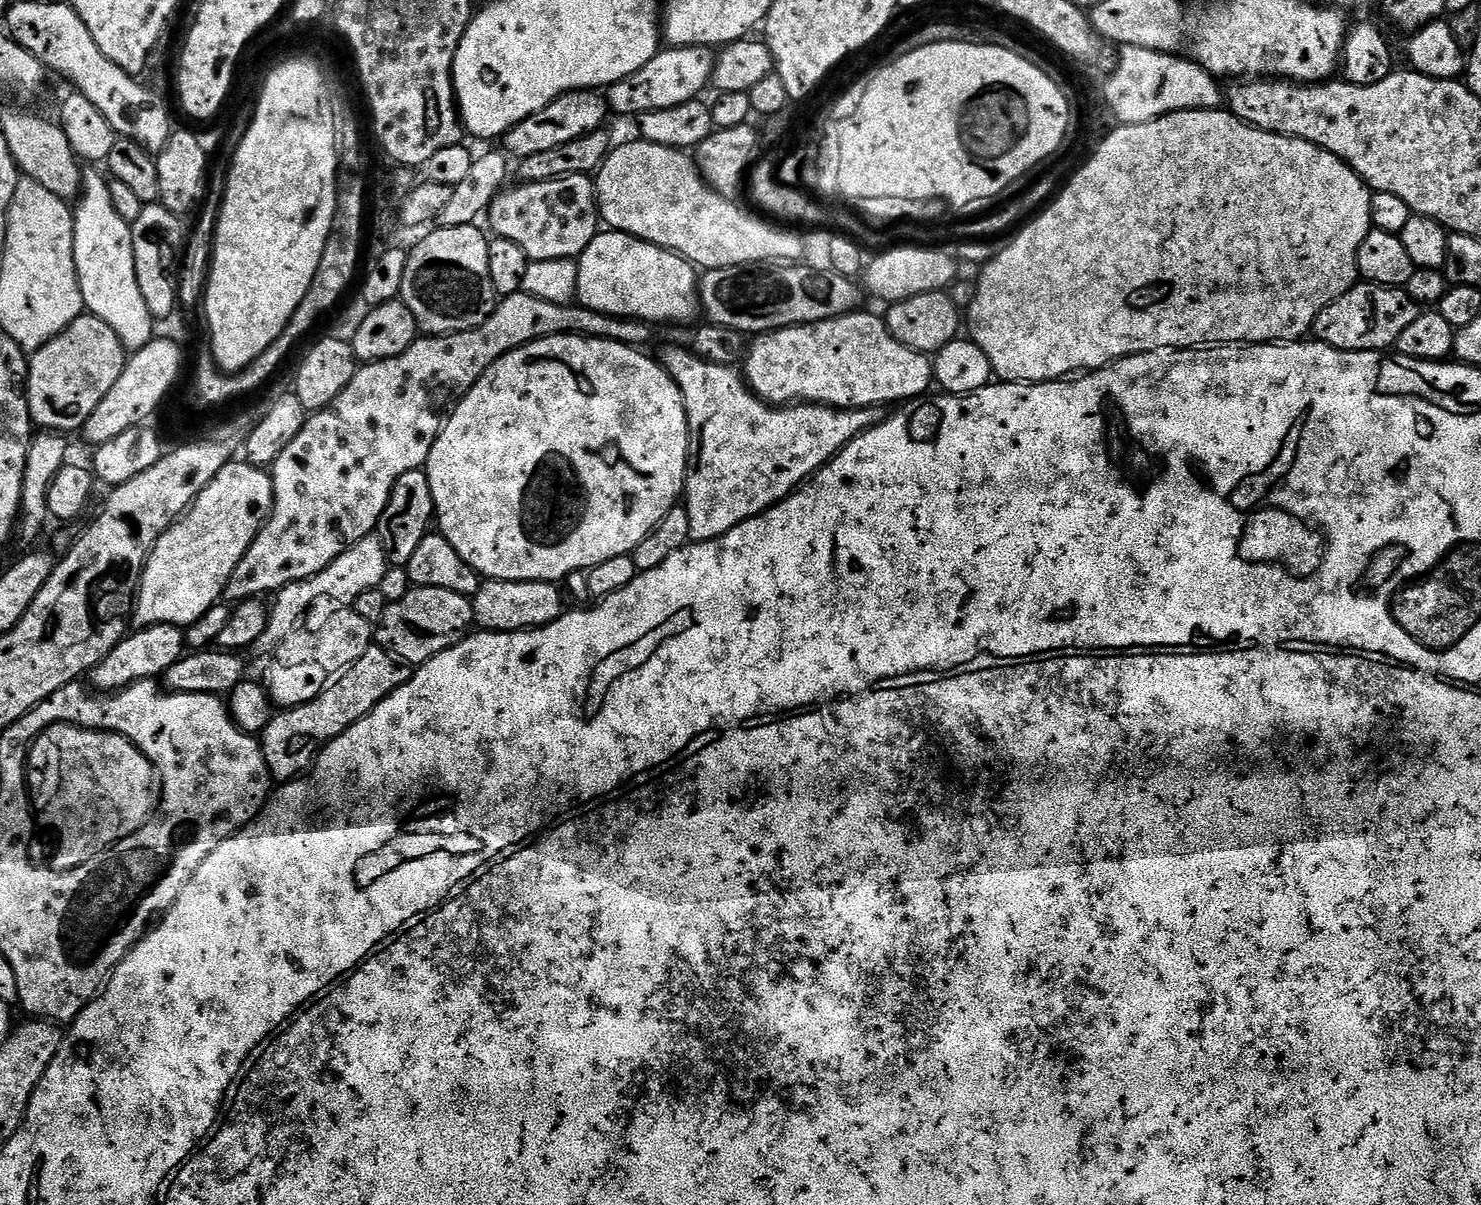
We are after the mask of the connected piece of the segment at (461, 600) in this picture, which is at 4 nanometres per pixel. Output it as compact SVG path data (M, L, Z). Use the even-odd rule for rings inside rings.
M413 587L401 601L385 607L382 618L375 625L374 640L379 647L391 652L397 660L419 666L434 658L442 650L453 648L469 635L473 627L472 602L469 597L451 590Z

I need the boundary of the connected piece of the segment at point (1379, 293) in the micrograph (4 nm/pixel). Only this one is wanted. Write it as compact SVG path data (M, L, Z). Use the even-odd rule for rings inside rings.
M1357 282L1342 298L1338 298L1314 325L1314 336L1321 344L1329 344L1347 352L1382 352L1391 349L1398 334L1420 316L1421 309L1408 297L1404 288L1383 288L1381 284Z

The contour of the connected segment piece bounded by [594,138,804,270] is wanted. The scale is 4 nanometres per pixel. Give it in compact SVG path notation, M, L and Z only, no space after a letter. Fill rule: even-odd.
M633 138L629 144L620 144L617 148L615 145L609 151L604 165L595 173L594 183L599 219L603 223L605 220L608 223L605 225L611 231L625 232L639 240L645 240L648 244L657 244L667 252L676 252L697 269L729 268L739 264L765 262L796 262L801 259L800 251L803 250L804 244L792 233L795 231L773 226L759 215L751 216L739 208L739 203L713 192L710 185L701 178L693 157L687 151Z

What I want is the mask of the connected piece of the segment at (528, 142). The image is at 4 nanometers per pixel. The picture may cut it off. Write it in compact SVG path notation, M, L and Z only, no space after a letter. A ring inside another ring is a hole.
M599 91L567 92L565 96L550 102L550 106L538 110L538 114L530 114L530 118L515 124L503 136L502 144L505 144L503 147L513 157L516 155L516 158L542 154L542 150L554 150L554 146L566 146L566 142L574 142L574 138L582 138L591 132L601 131L605 127L604 115L609 115L609 112L605 97Z

